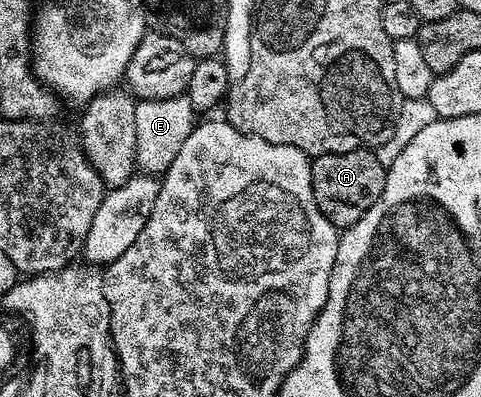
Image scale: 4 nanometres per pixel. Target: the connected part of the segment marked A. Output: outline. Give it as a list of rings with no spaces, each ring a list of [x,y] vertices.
[[[357,148],[340,154],[324,154],[315,156],[310,162],[312,174],[312,194],[316,198],[316,206],[328,222],[332,222],[339,230],[350,228],[373,206],[380,194],[384,194],[387,165],[382,164],[377,151],[369,148]]]

